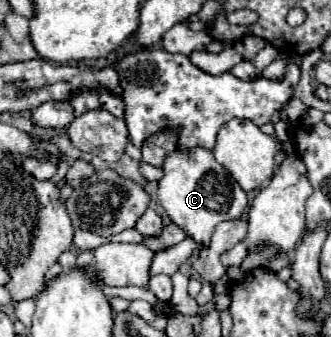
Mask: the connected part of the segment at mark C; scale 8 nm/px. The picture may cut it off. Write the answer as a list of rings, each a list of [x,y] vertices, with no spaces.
[[[176,149],[164,161],[164,177],[158,181],[158,199],[166,211],[166,215],[186,231],[194,241],[208,245],[214,233],[214,227],[222,221],[240,219],[248,207],[246,193],[242,187],[226,175],[226,169],[214,159],[208,149],[194,149],[192,153]]]

